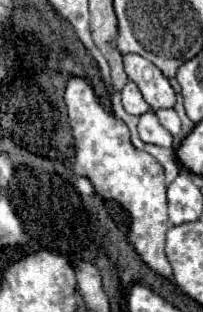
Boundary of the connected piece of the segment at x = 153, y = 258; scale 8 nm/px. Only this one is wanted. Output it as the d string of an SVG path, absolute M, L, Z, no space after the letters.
M84 78L68 80L64 102L74 138L74 154L70 156L74 172L86 176L104 200L116 200L130 212L132 246L152 270L160 272L164 278L172 278L170 262L164 256L164 236L172 226L168 220L164 168L148 152L132 146L128 126L98 104L92 86Z

